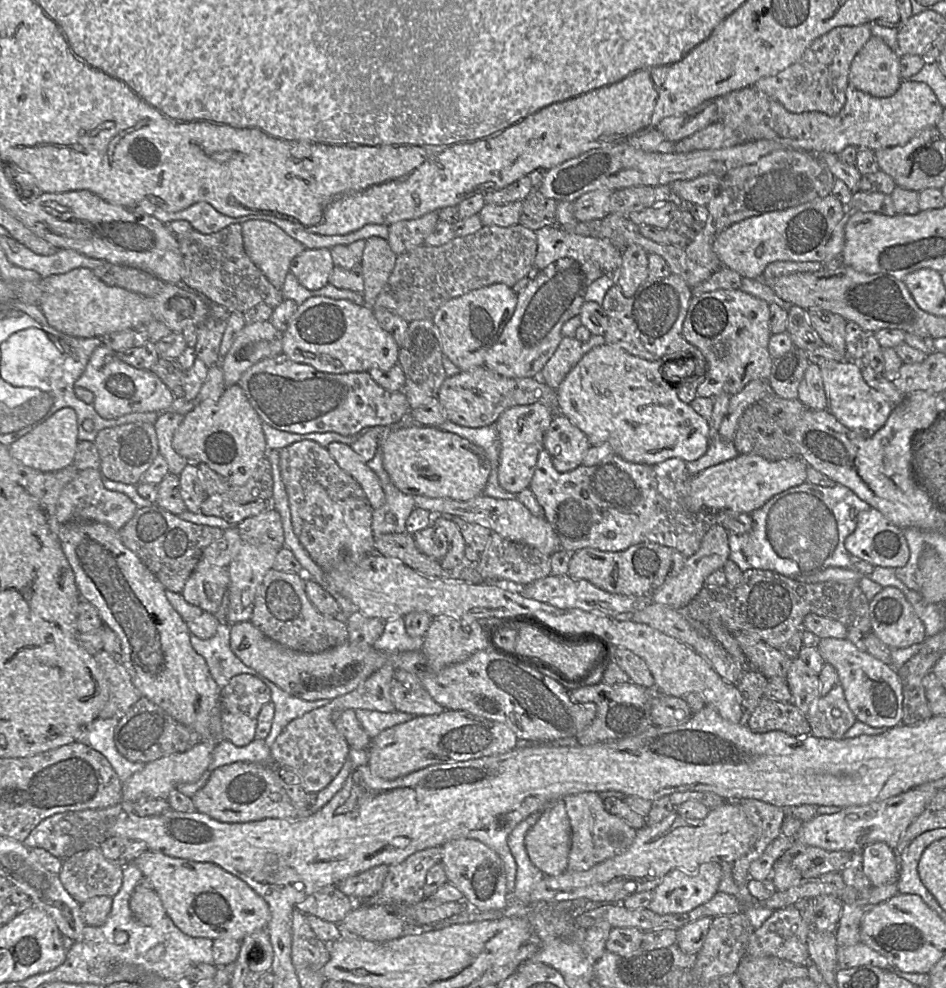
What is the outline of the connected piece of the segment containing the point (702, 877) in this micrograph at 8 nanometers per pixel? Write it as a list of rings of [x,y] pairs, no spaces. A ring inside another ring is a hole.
[[[704,863],[694,873],[674,869],[653,890],[649,910],[658,914],[683,914],[708,902],[718,891],[724,873],[719,863]]]

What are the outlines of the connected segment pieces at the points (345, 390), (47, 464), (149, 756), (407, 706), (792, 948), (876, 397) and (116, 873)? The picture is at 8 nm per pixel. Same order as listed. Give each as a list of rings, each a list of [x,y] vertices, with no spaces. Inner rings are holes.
[[[282,353],[251,366],[241,376],[238,385],[262,423],[277,430],[295,434],[334,432],[351,436],[363,429],[394,424],[408,417],[410,411],[409,402],[403,391],[388,391],[382,388],[368,372],[342,374],[320,372],[310,365],[296,363]]]
[[[62,408],[33,430],[8,446],[10,455],[24,466],[54,472],[73,464],[78,440],[78,423],[72,408]]]
[[[141,697],[122,716],[115,728],[114,742],[118,752],[131,762],[149,763],[175,753],[185,752],[202,742],[193,728],[178,722],[158,705]]]
[[[405,670],[394,671],[391,696],[396,711],[413,716],[434,715],[446,710],[433,700],[415,675]]]
[[[789,905],[776,909],[750,936],[747,946],[747,956],[775,956],[783,960],[788,960],[794,964],[808,966],[811,961],[807,942],[811,929],[812,926],[809,926],[804,921],[801,912],[796,909],[795,906]]]
[[[851,360],[825,362],[820,366],[824,389],[828,399],[828,410],[837,420],[857,435],[873,436],[886,423],[894,405],[886,395],[870,387],[862,376],[862,366]]]
[[[98,846],[63,859],[58,874],[68,893],[80,904],[97,896],[113,897],[123,882],[123,867],[107,860]]]

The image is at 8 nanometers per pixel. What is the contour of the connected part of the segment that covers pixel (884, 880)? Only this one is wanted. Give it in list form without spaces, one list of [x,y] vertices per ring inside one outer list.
[[[885,843],[871,844],[861,851],[863,871],[873,886],[887,884],[898,879],[898,858]]]

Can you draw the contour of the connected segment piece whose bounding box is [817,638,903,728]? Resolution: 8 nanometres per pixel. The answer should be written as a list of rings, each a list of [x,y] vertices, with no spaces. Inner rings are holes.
[[[821,639],[817,649],[825,663],[833,666],[838,675],[845,700],[857,721],[875,728],[892,728],[902,724],[902,686],[896,669],[859,650],[849,640]]]

